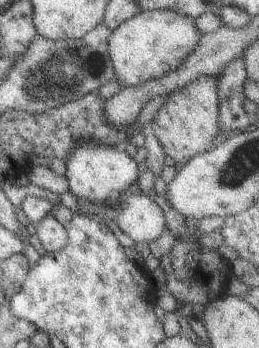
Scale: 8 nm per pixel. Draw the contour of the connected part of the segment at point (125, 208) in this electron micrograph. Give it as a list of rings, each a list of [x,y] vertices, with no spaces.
[[[144,194],[121,195],[111,219],[133,243],[150,243],[164,231],[164,217],[156,202]]]

